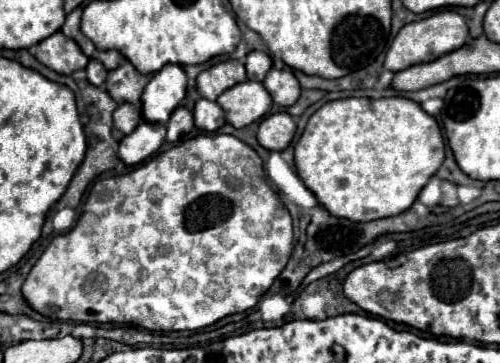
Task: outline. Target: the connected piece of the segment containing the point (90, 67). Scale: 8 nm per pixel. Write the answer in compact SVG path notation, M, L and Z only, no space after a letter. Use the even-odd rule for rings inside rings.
M89 60L85 72L87 72L87 80L89 80L93 86L101 86L101 84L105 82L105 78L107 78L107 70L105 70L103 64L99 64L97 60Z

